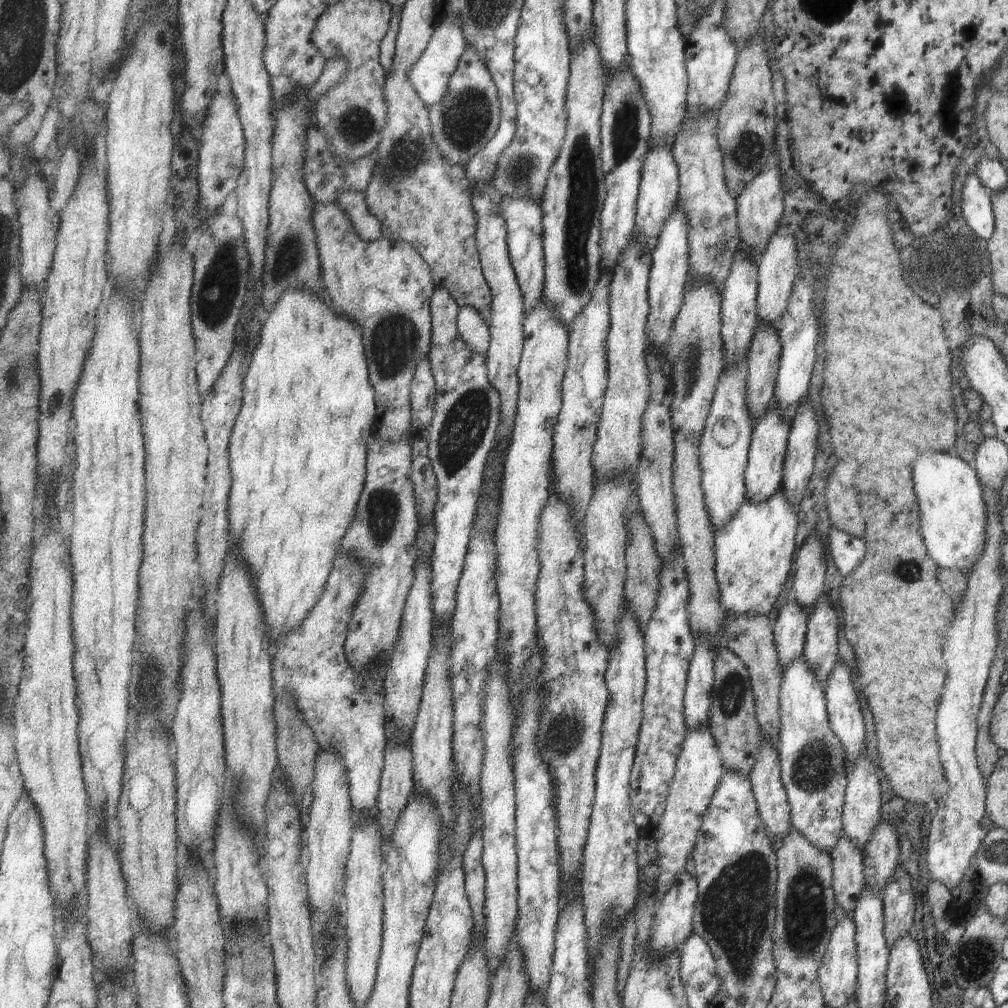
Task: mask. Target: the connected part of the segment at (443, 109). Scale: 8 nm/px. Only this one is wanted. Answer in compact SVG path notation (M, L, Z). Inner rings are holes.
M467 46L455 74L449 80L449 90L445 98L431 106L431 122L435 128L435 144L441 156L453 166L465 167L495 138L502 119L499 88L495 84L491 70L483 62L483 56Z

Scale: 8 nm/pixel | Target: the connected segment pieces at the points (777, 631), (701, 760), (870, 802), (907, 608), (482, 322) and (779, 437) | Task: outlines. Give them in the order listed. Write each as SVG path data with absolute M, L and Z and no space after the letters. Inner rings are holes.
M791 598L780 606L771 628L777 662L781 668L802 657L807 617L806 611Z
M708 727L699 730L687 730L687 737L683 742L682 752L677 760L677 769L671 791L667 798L666 812L663 820L659 822L658 832L655 832L655 842L657 842L657 852L659 852L659 874L658 885L655 898L659 903L667 896L669 888L673 888L675 878L685 872L685 864L689 856L695 851L695 838L698 836L699 826L703 814L710 805L709 800L718 787L719 780L722 779L722 756L715 745L714 737L709 733Z
M863 754L851 766L846 768L846 780L843 796L841 816L842 836L851 840L859 850L863 851L873 828L879 824L880 818L880 785L879 778L875 776L875 767Z
M875 492L857 493L857 499L861 517L865 520L865 532L861 539L865 544L865 558L839 584L839 620L843 620L843 640L847 640L853 649L857 668L853 686L865 694L867 706L873 714L877 730L878 768L885 774L891 791L911 804L927 803L929 800L937 803L949 792L937 754L933 726L943 682L943 630L953 616L951 600L935 580L937 568L931 556L925 554L917 523L909 522L904 514L891 513L885 503L877 500Z
M461 307L458 327L464 342L470 345L475 352L488 355L492 335L487 320L477 308Z
M776 405L768 407L757 418L757 424L755 424L753 435L750 438L749 458L746 460L745 501L749 504L757 504L757 502L767 500L767 496L773 496L775 490L780 488L781 468L789 430L789 424L783 422Z

